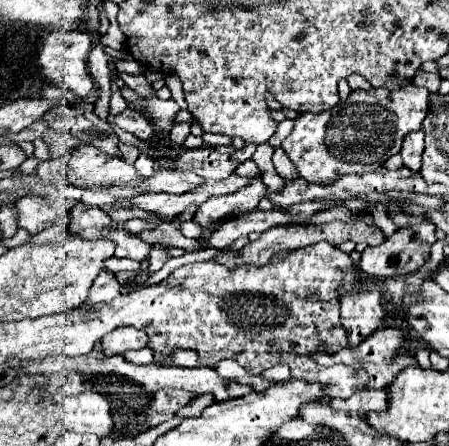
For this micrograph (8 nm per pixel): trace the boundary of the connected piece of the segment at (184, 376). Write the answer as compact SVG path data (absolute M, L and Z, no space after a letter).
M116 355L116 357L108 357L110 361L114 361L114 365L110 365L110 369L114 369L112 373L118 373L118 375L124 375L124 377L130 377L130 379L136 381L137 384L144 387L146 393L156 393L160 389L186 389L194 395L204 395L204 393L210 393L214 395L216 401L226 401L226 399L238 399L246 393L250 393L252 389L246 387L246 385L240 385L236 381L230 381L226 377L220 377L214 369L208 369L208 367L198 367L198 369L182 369L182 367L170 367L170 365L162 365L162 363L150 363L150 365L134 365L134 363L128 363L124 357Z

